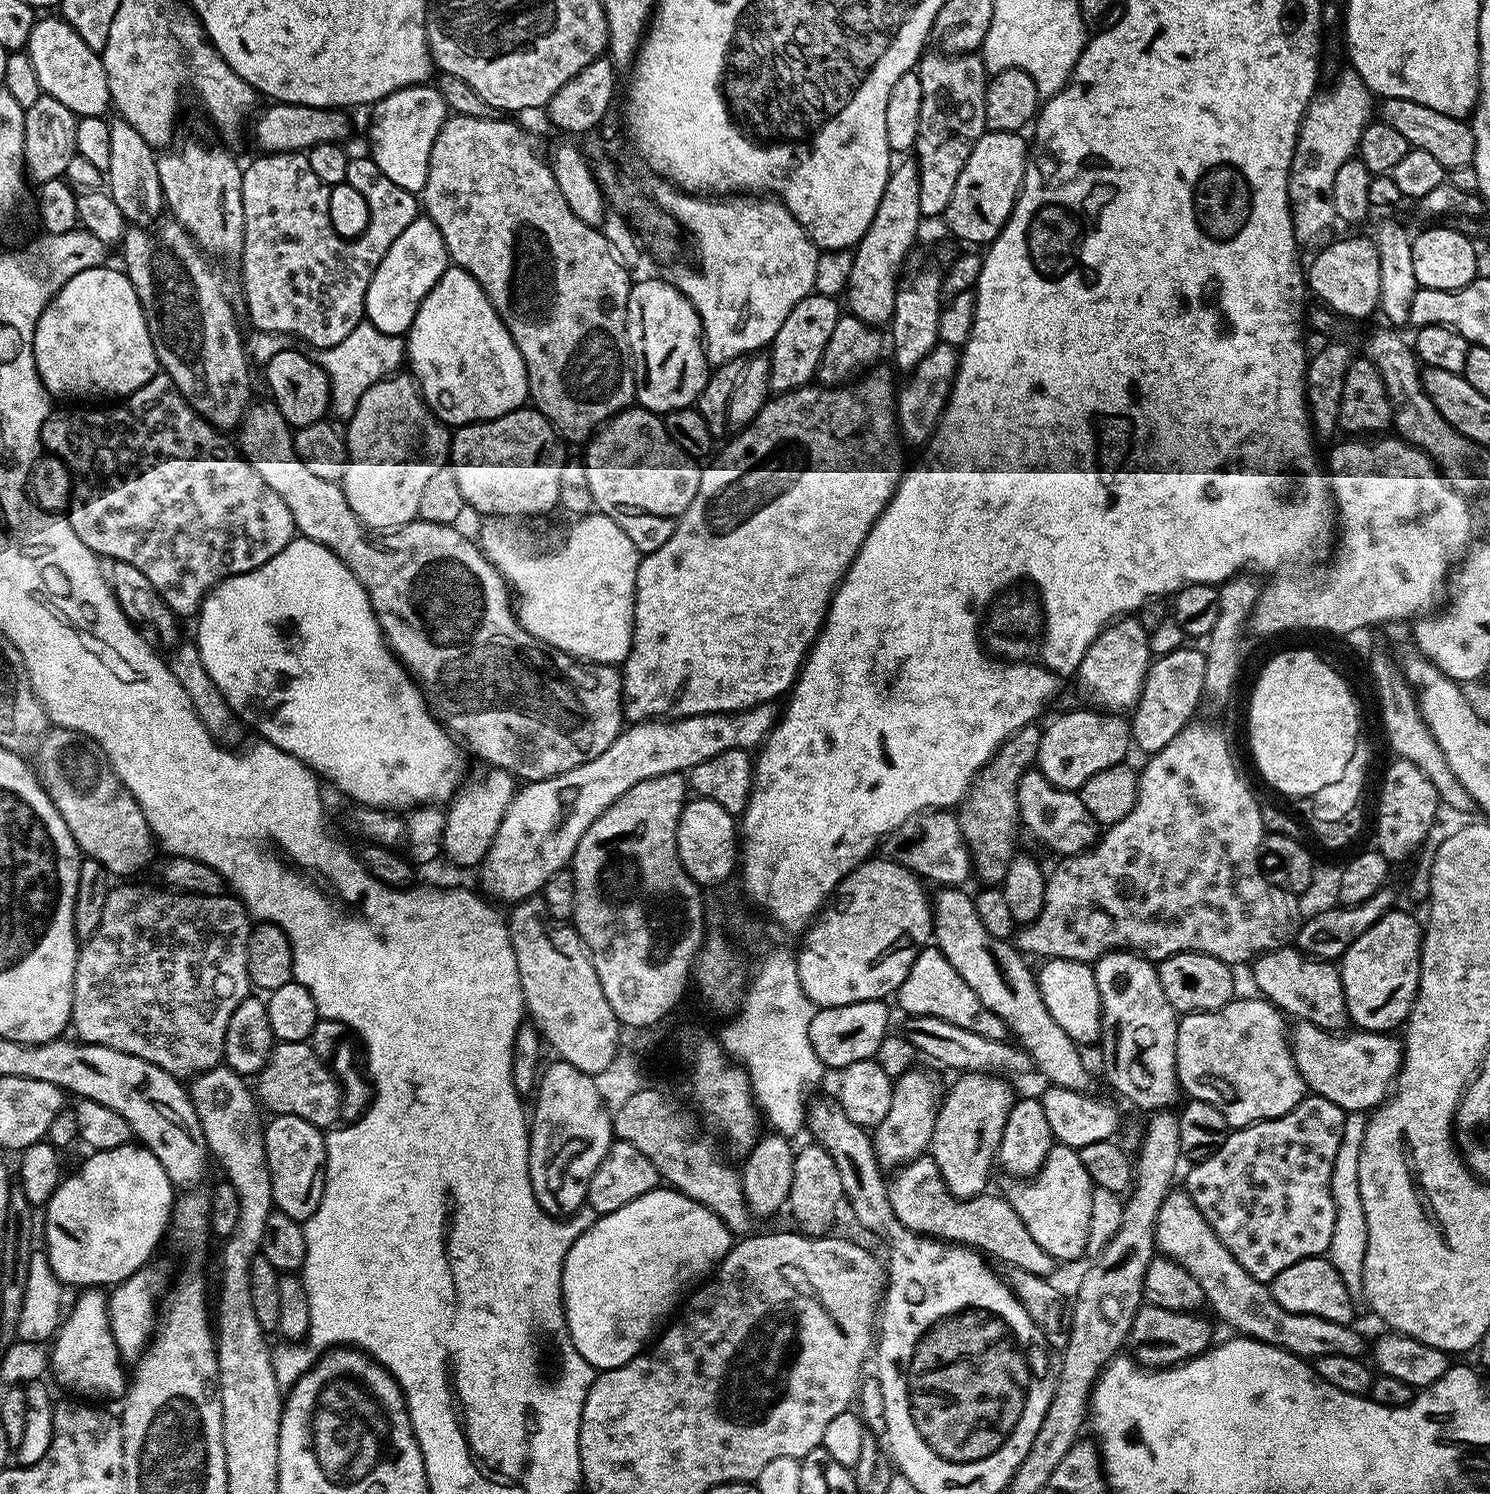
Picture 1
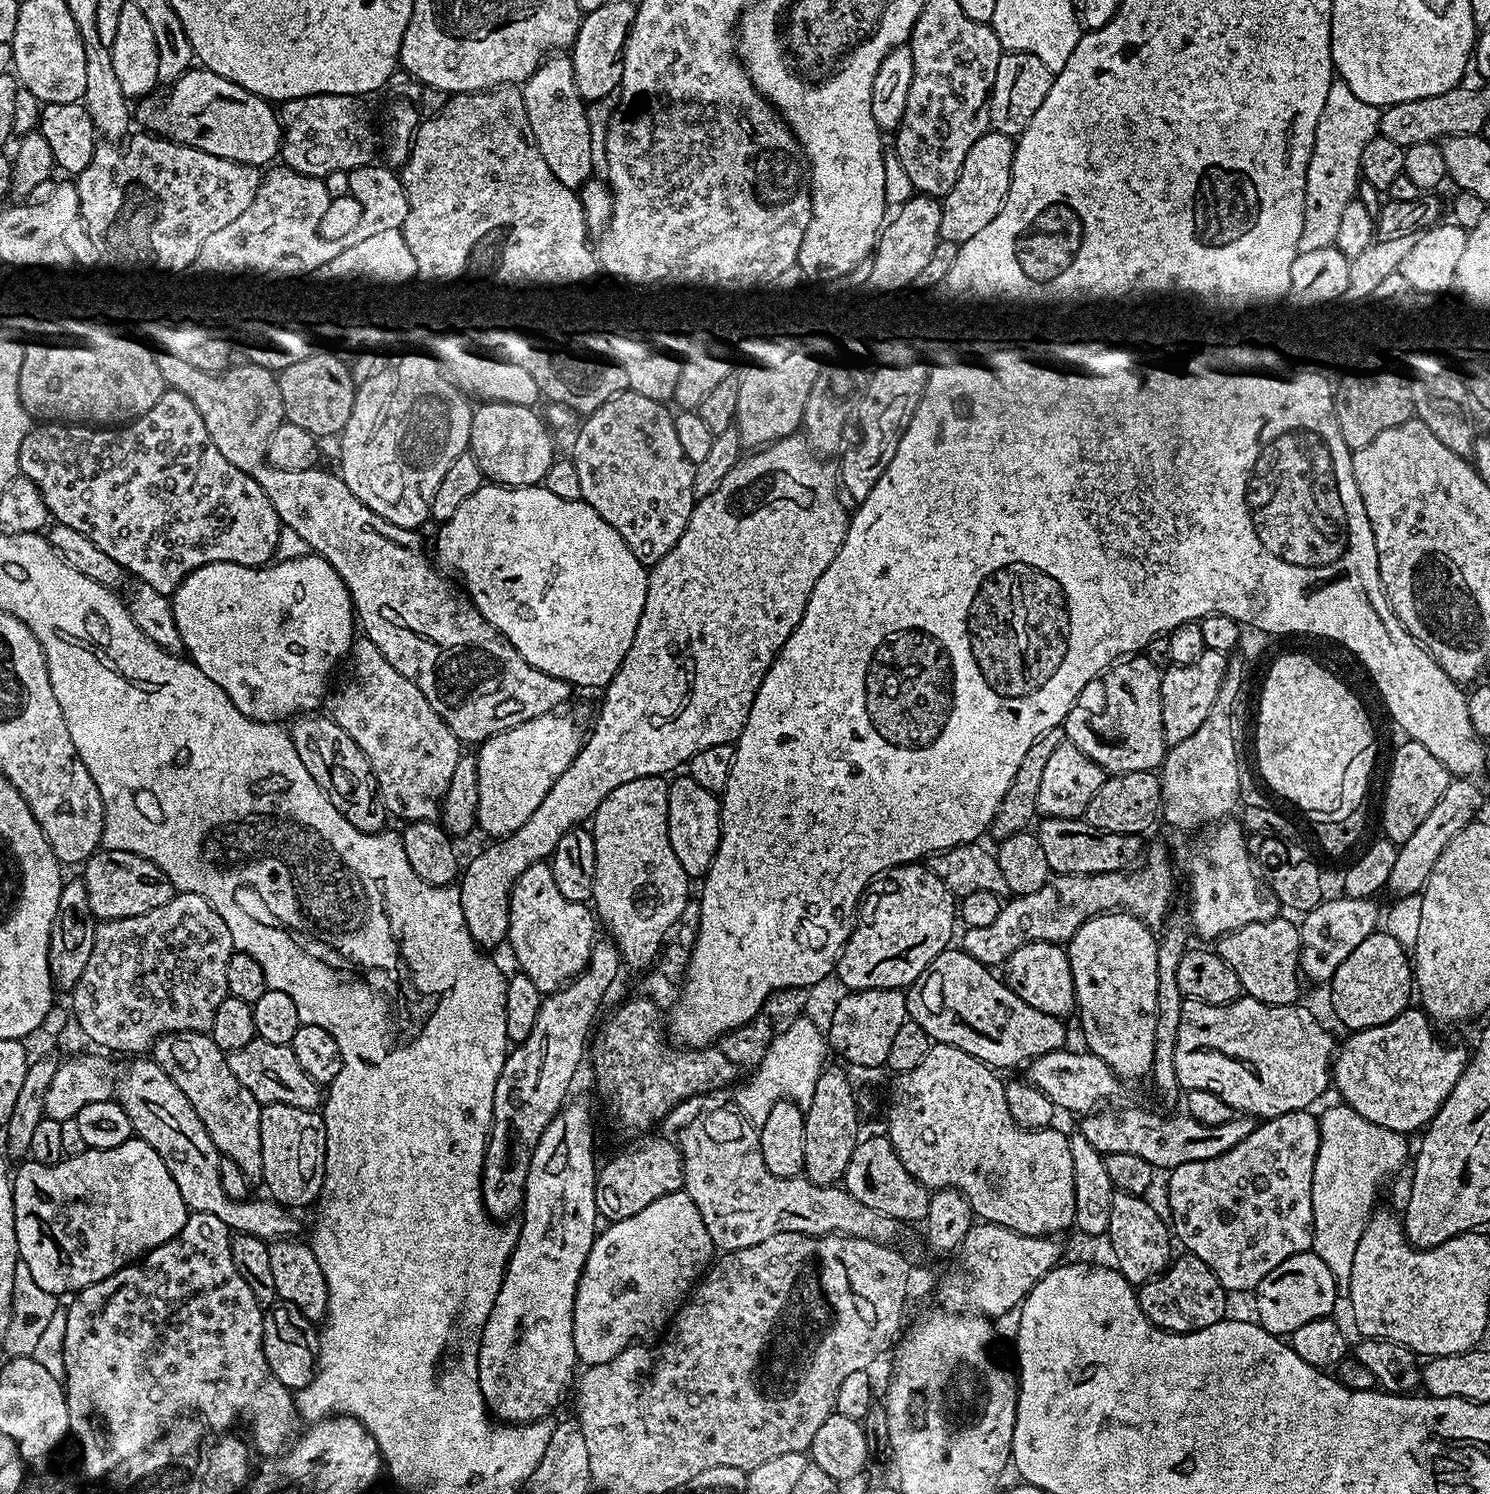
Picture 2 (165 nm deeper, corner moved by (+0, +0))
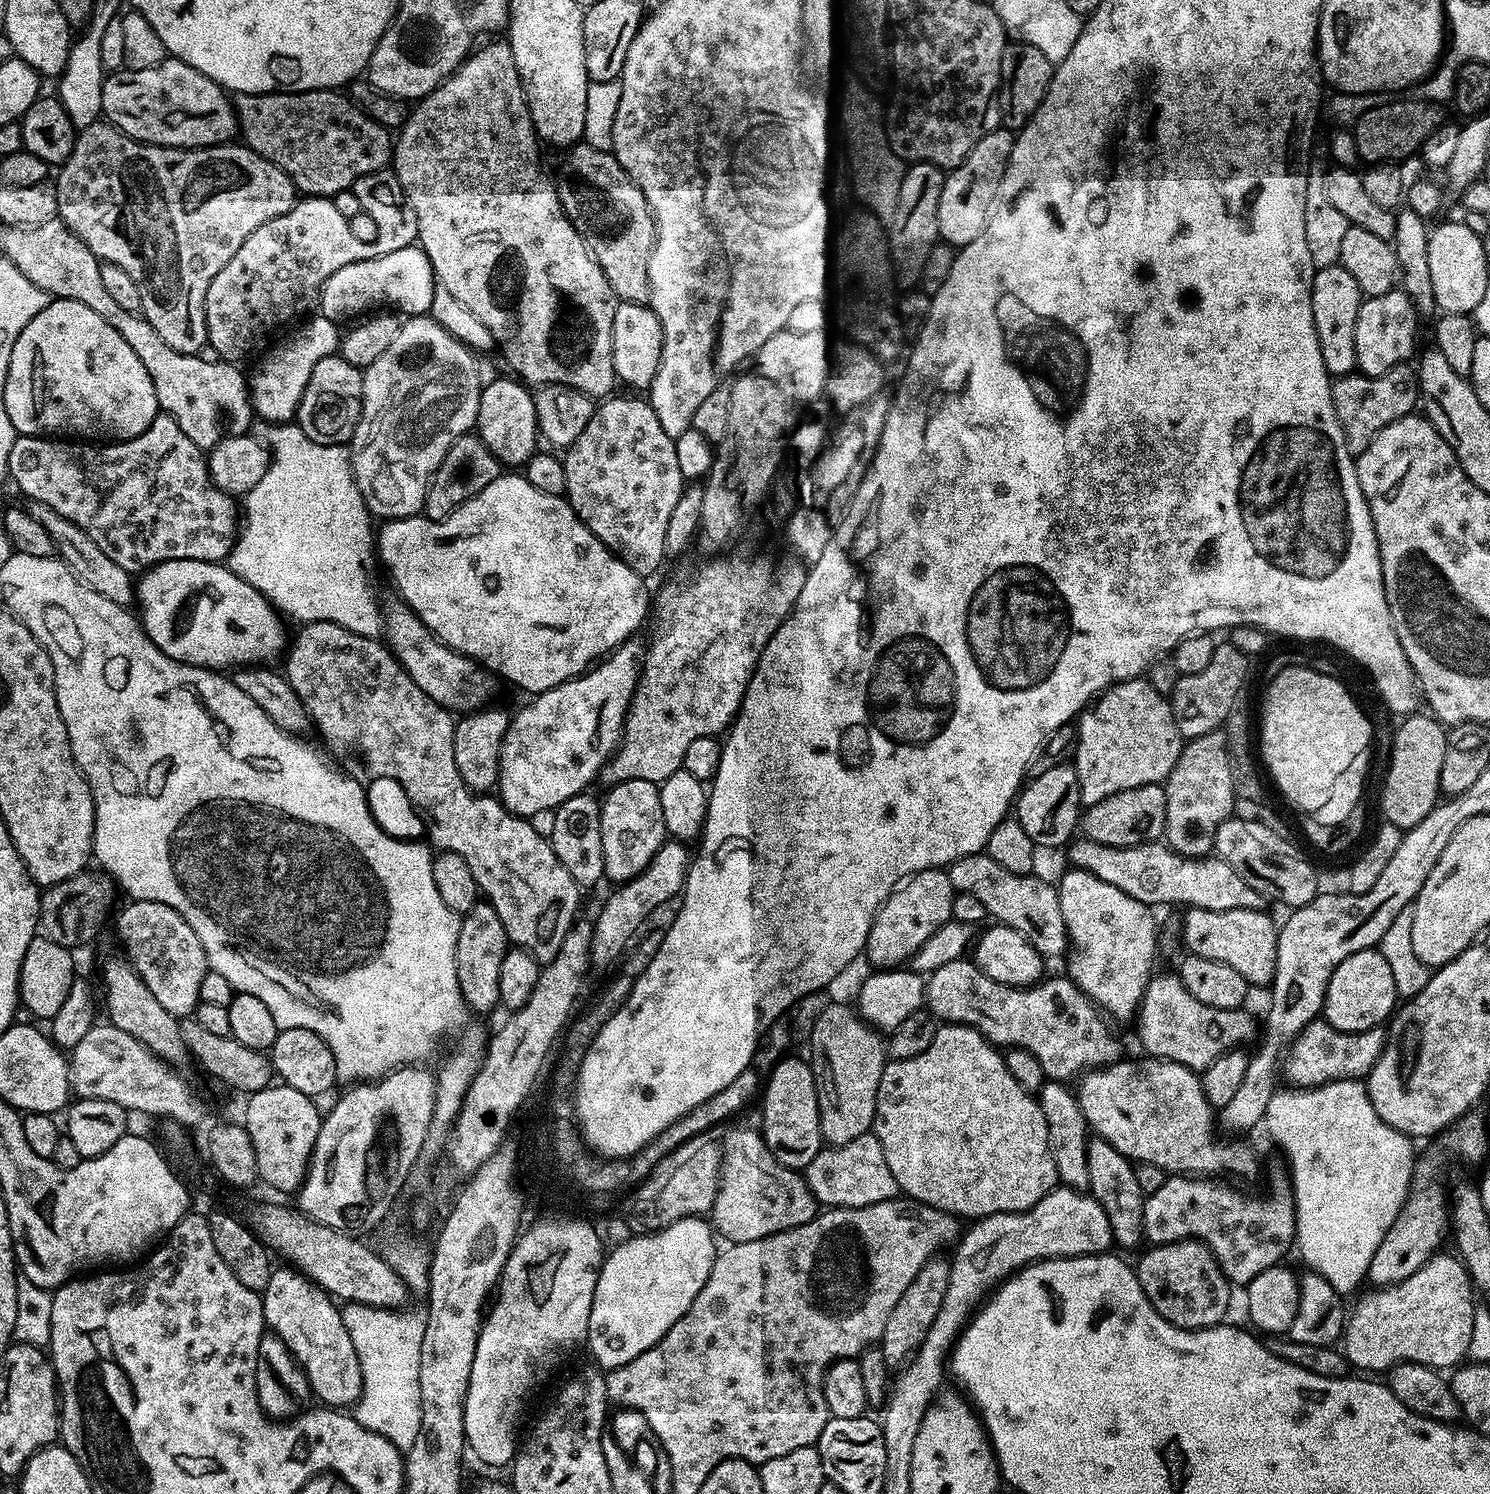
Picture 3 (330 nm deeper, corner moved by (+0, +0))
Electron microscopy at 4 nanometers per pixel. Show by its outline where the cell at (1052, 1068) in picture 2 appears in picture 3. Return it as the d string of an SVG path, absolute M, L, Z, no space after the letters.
M1121 1058L1114 1064L1106 1064L1103 1068L1093 1068L1085 1071L1079 1077L1078 1085L1075 1089L1076 1100L1080 1103L1082 1114L1086 1118L1089 1129L1095 1135L1101 1136L1106 1142L1110 1142L1110 1146L1114 1146L1114 1150L1118 1150L1118 1154L1122 1154L1127 1160L1136 1164L1153 1164L1162 1169L1165 1174L1183 1174L1185 1176L1199 1176L1201 1178L1232 1178L1228 1176L1237 1176L1240 1180L1252 1180L1260 1172L1260 1160L1256 1157L1256 1152L1247 1144L1244 1138L1229 1138L1227 1135L1219 1136L1216 1133L1218 1129L1218 1116L1212 1107L1212 1103L1206 1098L1206 1094L1200 1085L1199 1075L1193 1069L1182 1066L1173 1060L1157 1060L1155 1058L1143 1058L1144 1060L1127 1060Z

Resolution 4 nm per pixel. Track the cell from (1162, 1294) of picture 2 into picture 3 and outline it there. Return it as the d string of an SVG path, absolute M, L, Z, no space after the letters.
M1179 1240L1178 1242L1174 1242L1173 1244L1158 1244L1147 1249L1149 1252L1145 1254L1144 1257L1141 1258L1140 1261L1135 1261L1134 1267L1136 1270L1136 1277L1138 1278L1138 1282L1142 1286L1142 1290L1146 1294L1146 1298L1150 1302L1150 1306L1154 1306L1154 1310L1158 1310L1158 1314L1163 1320L1166 1322L1170 1322L1176 1328L1190 1328L1190 1329L1198 1329L1198 1328L1215 1328L1217 1325L1221 1323L1220 1320L1224 1315L1228 1312L1228 1291L1230 1291L1230 1285L1228 1283L1227 1278L1222 1274L1222 1270L1218 1266L1218 1262L1214 1258L1214 1254L1211 1252L1208 1247L1204 1245L1200 1240Z

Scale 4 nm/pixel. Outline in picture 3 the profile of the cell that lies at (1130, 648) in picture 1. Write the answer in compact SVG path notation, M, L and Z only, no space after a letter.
M1147 678L1123 680L1121 684L1112 685L1111 688L1101 692L1078 717L1074 767L1078 774L1081 805L1097 804L1102 802L1102 798L1110 798L1110 794L1134 790L1134 786L1163 784L1168 779L1170 770L1174 770L1174 762L1178 762L1184 746L1185 741L1174 722L1169 697L1158 694L1158 690L1150 686Z

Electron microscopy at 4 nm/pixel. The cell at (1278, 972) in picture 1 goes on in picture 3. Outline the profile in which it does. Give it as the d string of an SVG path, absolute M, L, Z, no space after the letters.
M1188 908L1180 932L1187 951L1198 958L1214 958L1234 966L1250 986L1271 985L1274 978L1275 956L1278 954L1278 924L1264 910L1206 910Z

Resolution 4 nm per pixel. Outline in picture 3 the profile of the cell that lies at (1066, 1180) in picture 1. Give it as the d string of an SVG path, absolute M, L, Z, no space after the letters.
M941 1023L934 1034L934 1042L930 1042L930 1047L925 1052L914 1058L889 1059L885 1063L882 1078L878 1082L878 1098L871 1131L878 1138L878 1142L882 1142L886 1166L890 1166L890 1174L894 1174L894 1182L898 1182L901 1193L905 1197L929 1204L943 1212L951 1212L957 1218L965 1218L964 1216L979 1218L999 1212L1025 1212L1058 1184L1054 1158L1048 1145L1046 1118L1040 1109L1039 1099L1033 1093L1027 1092L1014 1078L1014 1074L1010 1074L1001 1049L991 1044L979 1030L965 1024Z

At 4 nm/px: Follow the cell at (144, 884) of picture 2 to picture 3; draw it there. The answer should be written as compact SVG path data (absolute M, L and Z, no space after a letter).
M85 870L66 882L43 889L40 893L40 918L38 928L55 944L77 946L88 944L96 936L96 931L104 924L108 911L112 908L112 899L118 893L118 885L111 876L103 871Z

